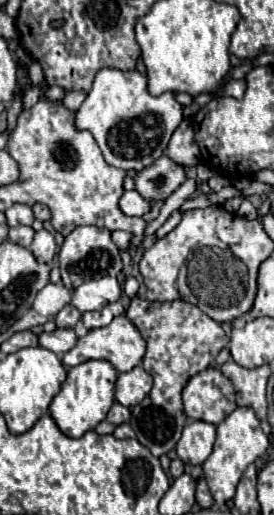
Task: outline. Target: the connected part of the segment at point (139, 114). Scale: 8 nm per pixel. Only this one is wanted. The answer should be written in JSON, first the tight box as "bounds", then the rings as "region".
{"bounds":[76,69,182,171],"region":[[[102,69],[98,71],[94,85],[76,111],[76,127],[86,129],[94,135],[102,149],[108,165],[120,169],[142,171],[156,159],[160,159],[168,147],[170,135],[182,123],[182,105],[176,101],[174,93],[154,97],[148,93],[148,77],[134,71],[122,69]]]}

